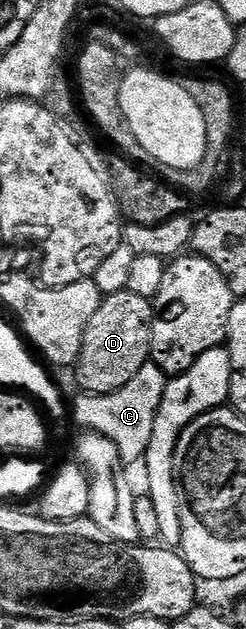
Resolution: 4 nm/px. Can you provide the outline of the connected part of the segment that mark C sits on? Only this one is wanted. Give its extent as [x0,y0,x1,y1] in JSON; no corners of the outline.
[74,361,169,464]

